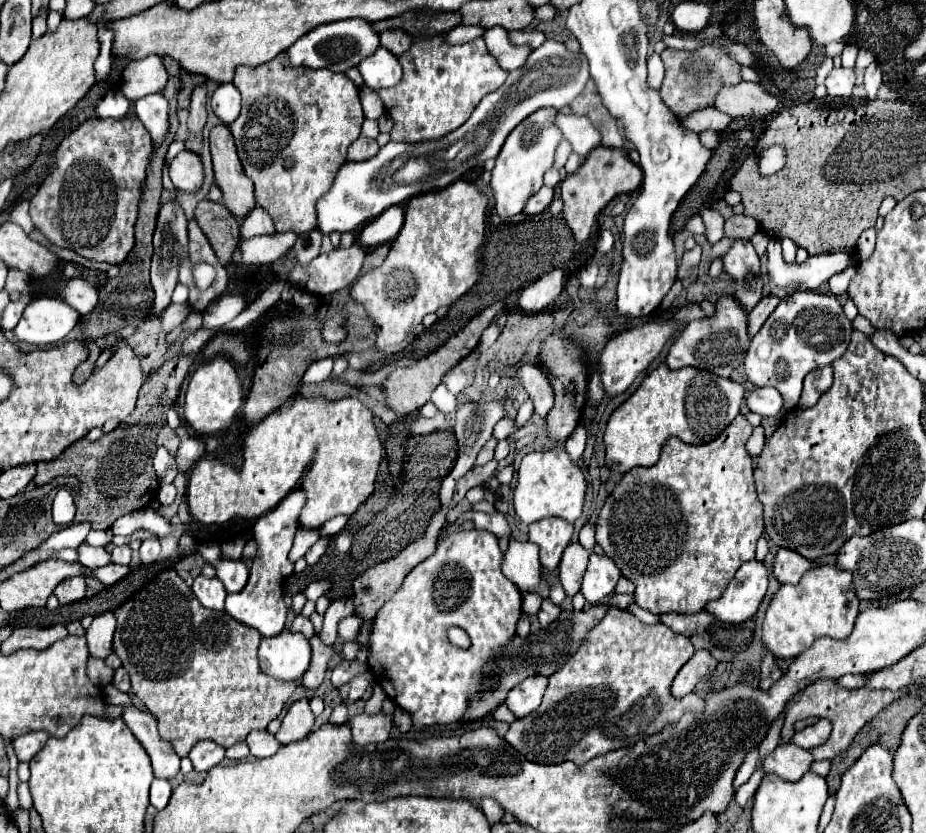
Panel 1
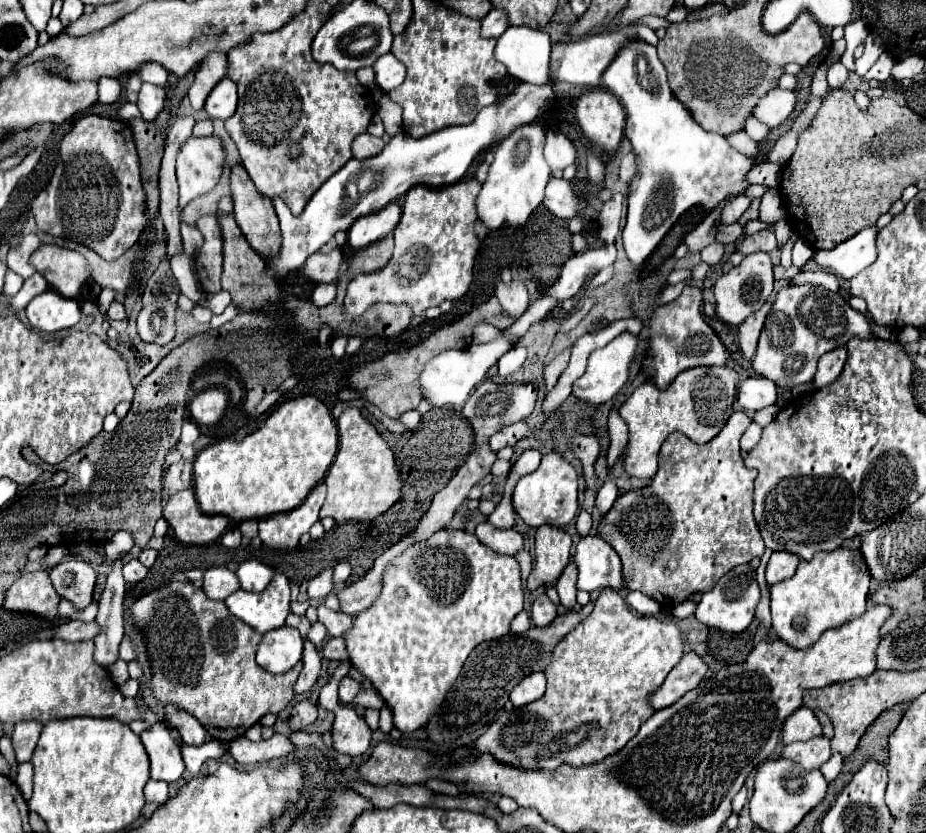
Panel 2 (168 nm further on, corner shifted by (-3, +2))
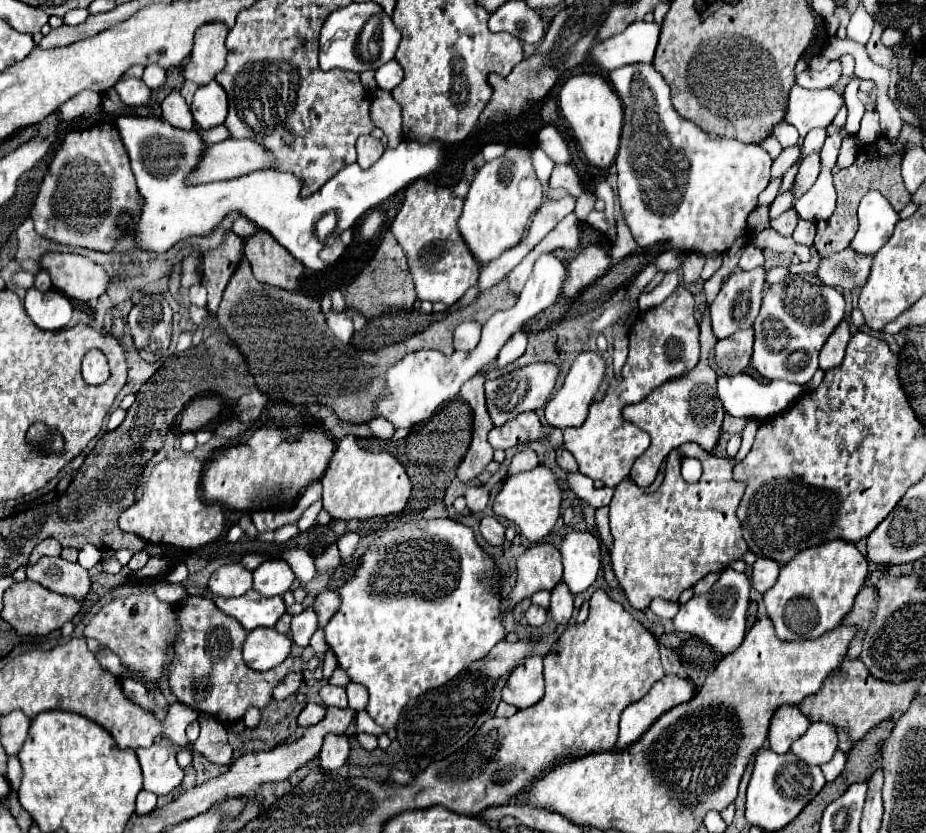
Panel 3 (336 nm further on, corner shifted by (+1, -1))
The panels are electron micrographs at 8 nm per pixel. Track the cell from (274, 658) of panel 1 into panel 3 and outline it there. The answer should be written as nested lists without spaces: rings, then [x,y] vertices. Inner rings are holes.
[[[256,628],[246,636],[244,662],[258,672],[266,672],[282,664],[292,650],[288,634],[280,634],[276,628]]]

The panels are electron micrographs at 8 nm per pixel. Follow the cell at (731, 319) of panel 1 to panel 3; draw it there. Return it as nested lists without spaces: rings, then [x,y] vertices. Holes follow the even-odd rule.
[[[678,286],[660,306],[640,312],[630,328],[630,352],[622,368],[622,380],[612,378],[600,402],[592,402],[588,418],[578,428],[564,428],[564,446],[576,458],[580,472],[592,480],[602,480],[606,486],[618,486],[628,474],[634,460],[650,446],[650,436],[638,426],[622,418],[622,408],[644,400],[652,390],[670,378],[690,372],[698,360],[700,330],[694,318],[694,296]]]

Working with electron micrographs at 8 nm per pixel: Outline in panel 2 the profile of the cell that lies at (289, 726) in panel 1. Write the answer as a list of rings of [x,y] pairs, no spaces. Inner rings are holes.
[[[306,699],[306,701],[300,701],[298,705],[294,705],[288,725],[292,731],[302,731],[302,729],[308,729],[316,719],[318,719],[318,709],[312,701]]]

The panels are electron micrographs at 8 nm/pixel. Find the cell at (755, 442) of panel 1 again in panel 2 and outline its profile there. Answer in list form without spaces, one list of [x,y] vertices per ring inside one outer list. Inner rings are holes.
[[[752,421],[750,427],[744,431],[744,435],[742,435],[742,439],[740,439],[740,449],[742,449],[744,453],[748,453],[748,451],[760,441],[760,435],[762,435],[762,427]]]

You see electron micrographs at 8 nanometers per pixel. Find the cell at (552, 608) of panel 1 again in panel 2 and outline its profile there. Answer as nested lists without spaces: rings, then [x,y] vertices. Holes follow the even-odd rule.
[[[540,595],[534,603],[532,603],[532,621],[536,627],[546,627],[550,625],[550,621],[554,621],[554,617],[558,615],[556,611],[556,605],[546,597],[546,595]]]

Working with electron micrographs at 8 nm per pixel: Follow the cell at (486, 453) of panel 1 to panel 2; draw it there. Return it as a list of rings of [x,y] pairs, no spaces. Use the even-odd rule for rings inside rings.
[[[518,421],[514,425],[502,427],[498,433],[494,433],[494,437],[490,437],[490,447],[492,451],[498,451],[506,445],[516,445],[520,439],[530,435],[530,427],[526,421]]]

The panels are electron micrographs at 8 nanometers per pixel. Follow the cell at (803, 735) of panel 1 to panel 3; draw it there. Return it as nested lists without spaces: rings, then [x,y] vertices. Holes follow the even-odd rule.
[[[798,706],[778,708],[774,720],[770,722],[770,732],[768,732],[770,750],[774,750],[776,754],[786,754],[792,742],[802,738],[802,734],[806,734],[810,724],[812,722],[798,710]]]

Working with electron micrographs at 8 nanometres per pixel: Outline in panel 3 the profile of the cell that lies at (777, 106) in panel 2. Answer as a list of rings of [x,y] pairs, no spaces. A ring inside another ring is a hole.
[[[800,86],[790,88],[784,122],[794,124],[804,138],[812,128],[828,126],[842,106],[842,94],[826,90],[806,90]]]

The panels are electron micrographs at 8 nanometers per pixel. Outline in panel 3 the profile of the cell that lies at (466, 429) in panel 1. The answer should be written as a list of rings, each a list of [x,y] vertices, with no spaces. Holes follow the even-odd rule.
[[[544,362],[544,364],[528,364],[496,380],[486,380],[486,408],[494,426],[502,426],[506,420],[512,420],[522,412],[542,408],[554,390],[556,376],[558,376],[558,366]]]

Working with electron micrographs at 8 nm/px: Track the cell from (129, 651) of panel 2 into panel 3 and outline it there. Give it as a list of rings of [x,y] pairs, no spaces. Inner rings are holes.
[[[140,594],[118,598],[106,604],[84,628],[84,638],[94,638],[102,646],[110,648],[114,654],[120,656],[122,664],[128,666],[132,672],[140,672],[150,680],[158,682],[162,676],[162,666],[166,662],[164,652],[166,644],[172,644],[178,634],[176,624],[176,610],[178,606],[160,602],[154,594]]]

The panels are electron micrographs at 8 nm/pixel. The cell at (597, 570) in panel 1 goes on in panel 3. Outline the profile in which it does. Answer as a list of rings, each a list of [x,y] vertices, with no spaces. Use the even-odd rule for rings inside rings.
[[[568,532],[560,546],[564,562],[564,582],[572,594],[588,590],[600,568],[600,542],[590,532]]]

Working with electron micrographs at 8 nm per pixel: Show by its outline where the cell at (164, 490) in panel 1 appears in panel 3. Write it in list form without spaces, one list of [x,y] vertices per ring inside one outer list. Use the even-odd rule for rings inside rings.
[[[190,454],[166,458],[150,470],[144,469],[136,489],[136,502],[118,518],[124,532],[142,536],[148,542],[164,542],[178,548],[202,548],[216,542],[224,534],[224,514],[218,504],[210,504],[200,494],[200,476],[204,462]]]

